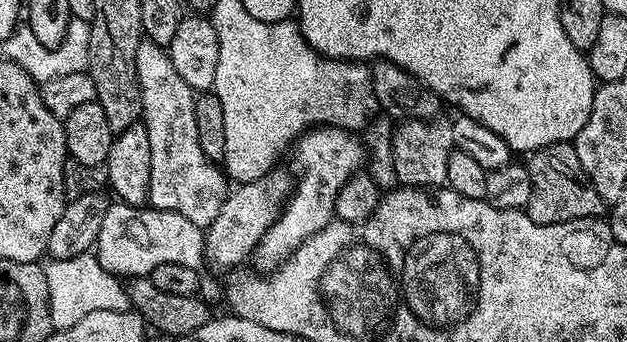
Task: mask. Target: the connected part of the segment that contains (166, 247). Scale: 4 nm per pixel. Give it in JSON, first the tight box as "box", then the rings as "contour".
{"box":[96,203,204,279],"contour":[[[110,203],[104,211],[104,219],[100,219],[96,256],[100,267],[119,279],[149,277],[152,271],[156,271],[156,267],[160,267],[160,263],[184,263],[184,267],[198,269],[204,261],[204,233],[199,225],[192,223],[192,219],[184,219],[184,215],[179,213],[153,207]]]}

